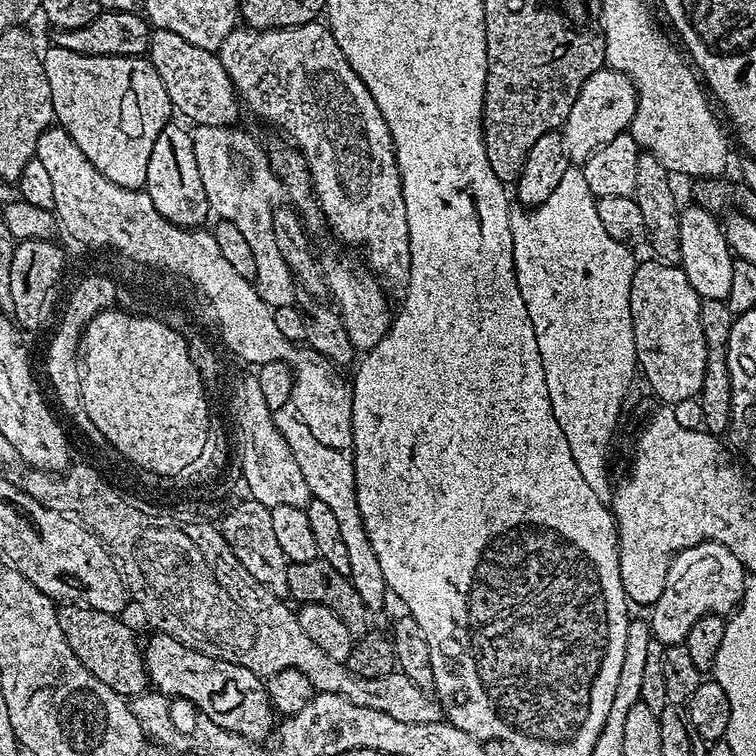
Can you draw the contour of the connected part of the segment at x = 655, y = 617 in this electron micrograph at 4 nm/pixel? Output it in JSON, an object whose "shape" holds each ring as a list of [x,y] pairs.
{"shape":[[[713,540],[695,544],[689,548],[681,548],[672,557],[666,574],[666,586],[662,586],[662,594],[658,594],[656,603],[651,605],[650,631],[661,644],[683,644],[686,634],[690,634],[690,626],[698,618],[713,612],[716,616],[727,617],[736,611],[740,598],[744,593],[746,569],[726,546]]]}

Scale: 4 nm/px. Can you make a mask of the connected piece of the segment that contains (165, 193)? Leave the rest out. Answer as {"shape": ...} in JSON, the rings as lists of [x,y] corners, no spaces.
{"shape":[[[170,122],[158,134],[154,142],[154,150],[150,150],[150,166],[146,166],[146,182],[144,188],[150,194],[150,202],[154,202],[154,210],[162,214],[162,218],[180,228],[199,229],[200,224],[210,216],[206,190],[202,190],[202,178],[198,175],[198,161],[194,159],[194,142],[191,131],[183,123]]]}

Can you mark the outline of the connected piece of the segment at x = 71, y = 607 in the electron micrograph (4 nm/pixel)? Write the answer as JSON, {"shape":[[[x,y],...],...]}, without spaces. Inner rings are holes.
{"shape":[[[69,603],[59,609],[57,616],[66,642],[95,678],[127,700],[147,693],[150,681],[148,669],[144,664],[141,641],[138,642],[133,630],[120,620],[121,617],[111,612]]]}

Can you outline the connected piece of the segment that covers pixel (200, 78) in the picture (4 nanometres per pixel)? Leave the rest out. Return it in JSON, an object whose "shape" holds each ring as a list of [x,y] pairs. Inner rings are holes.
{"shape":[[[156,28],[148,44],[146,58],[154,70],[158,70],[158,78],[162,78],[166,94],[170,94],[173,109],[179,115],[181,112],[185,121],[193,120],[191,123],[196,126],[219,128],[235,125],[239,121],[236,119],[242,113],[242,101],[216,52],[202,50],[202,46],[194,46],[170,30]]]}

